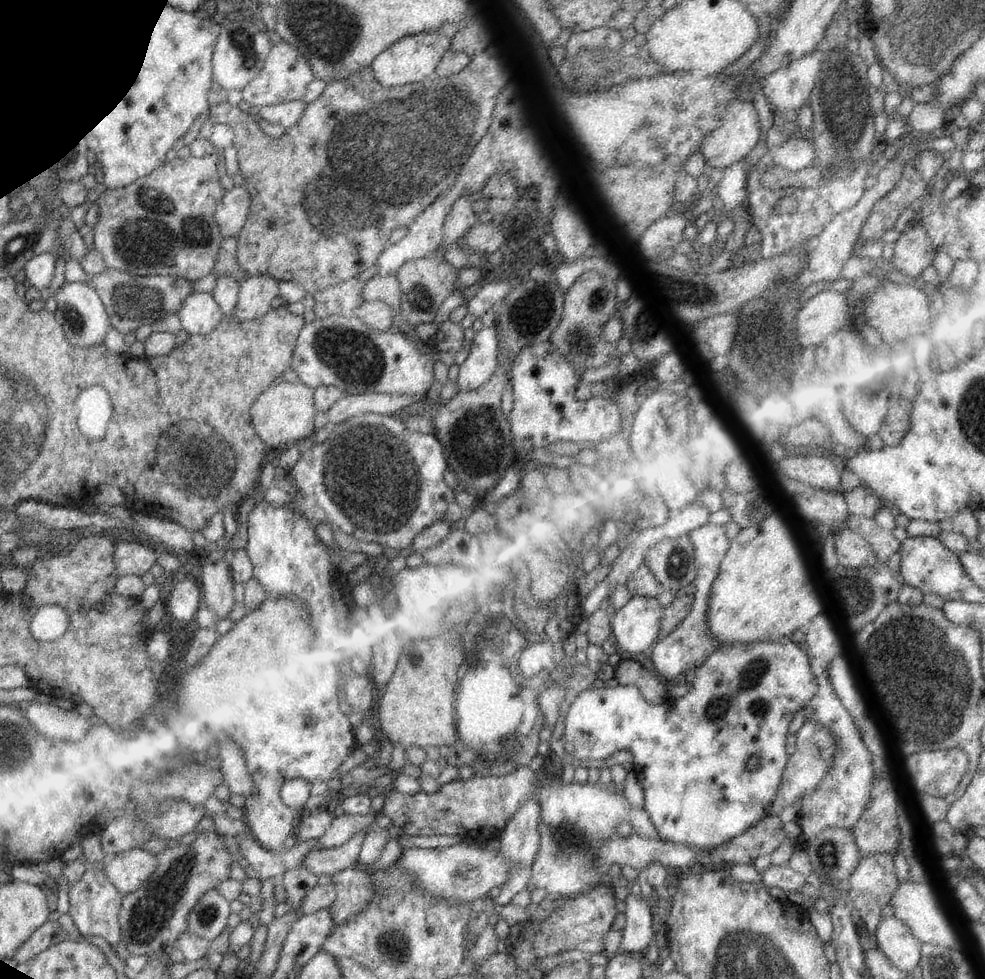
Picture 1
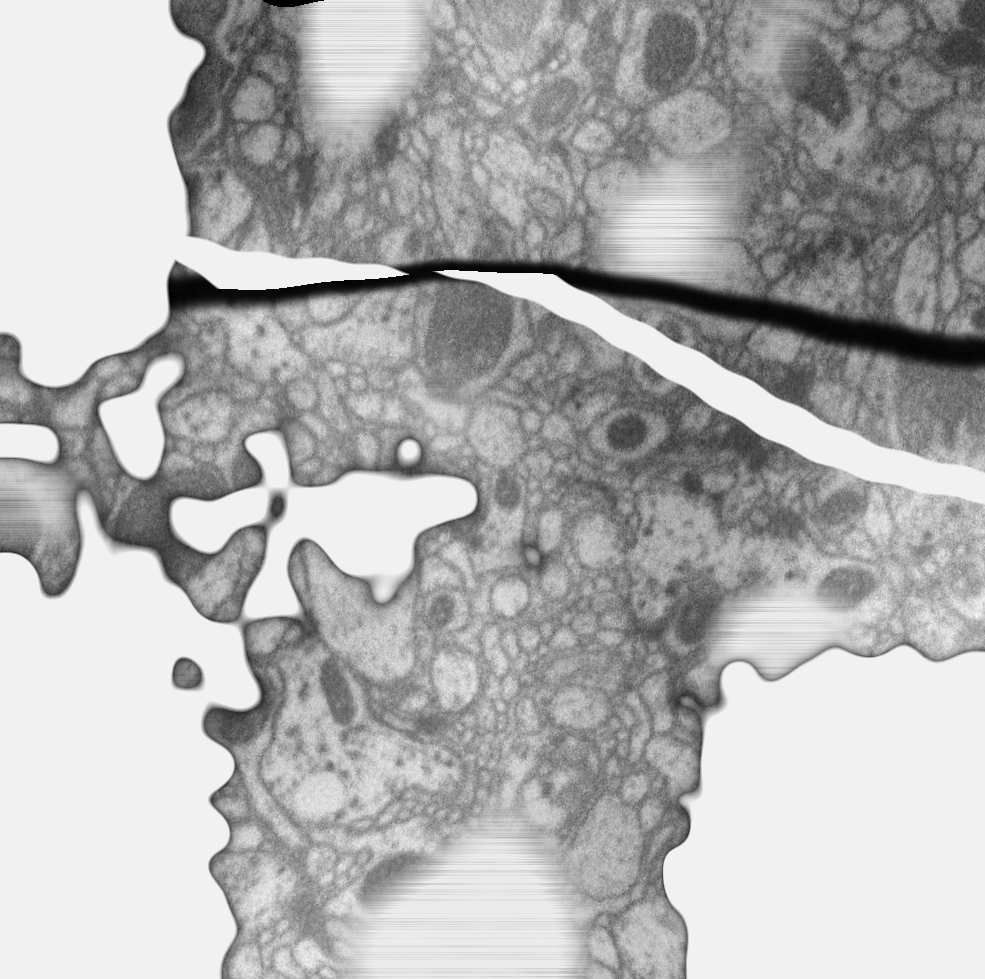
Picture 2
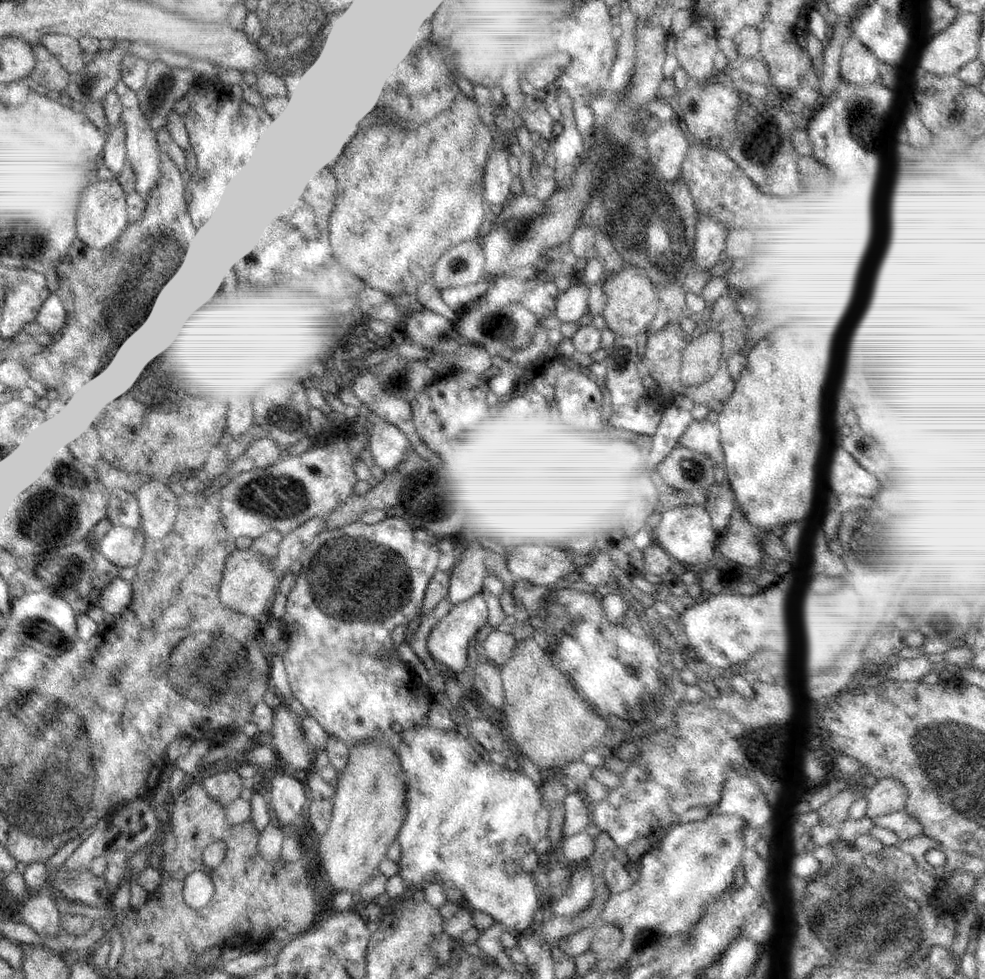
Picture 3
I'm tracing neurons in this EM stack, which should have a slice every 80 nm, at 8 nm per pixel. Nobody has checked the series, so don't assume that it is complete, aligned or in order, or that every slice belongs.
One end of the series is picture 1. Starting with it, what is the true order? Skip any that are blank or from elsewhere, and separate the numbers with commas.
1, 3, 2

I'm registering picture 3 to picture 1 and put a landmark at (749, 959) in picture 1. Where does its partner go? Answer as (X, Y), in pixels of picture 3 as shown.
(940, 742)

